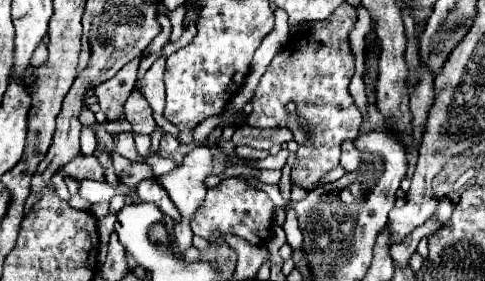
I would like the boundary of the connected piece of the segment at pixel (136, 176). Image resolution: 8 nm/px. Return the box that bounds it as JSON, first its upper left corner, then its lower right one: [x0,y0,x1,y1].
[120,161,154,187]

